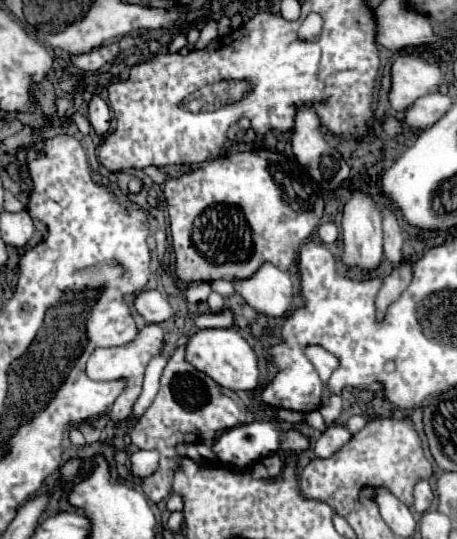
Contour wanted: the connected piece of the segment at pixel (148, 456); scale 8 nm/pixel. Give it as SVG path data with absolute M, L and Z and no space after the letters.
M156 449L132 453L132 457L130 457L130 461L132 461L132 475L136 475L136 477L152 475L156 471L156 467L158 467L158 457L160 457L160 453Z

